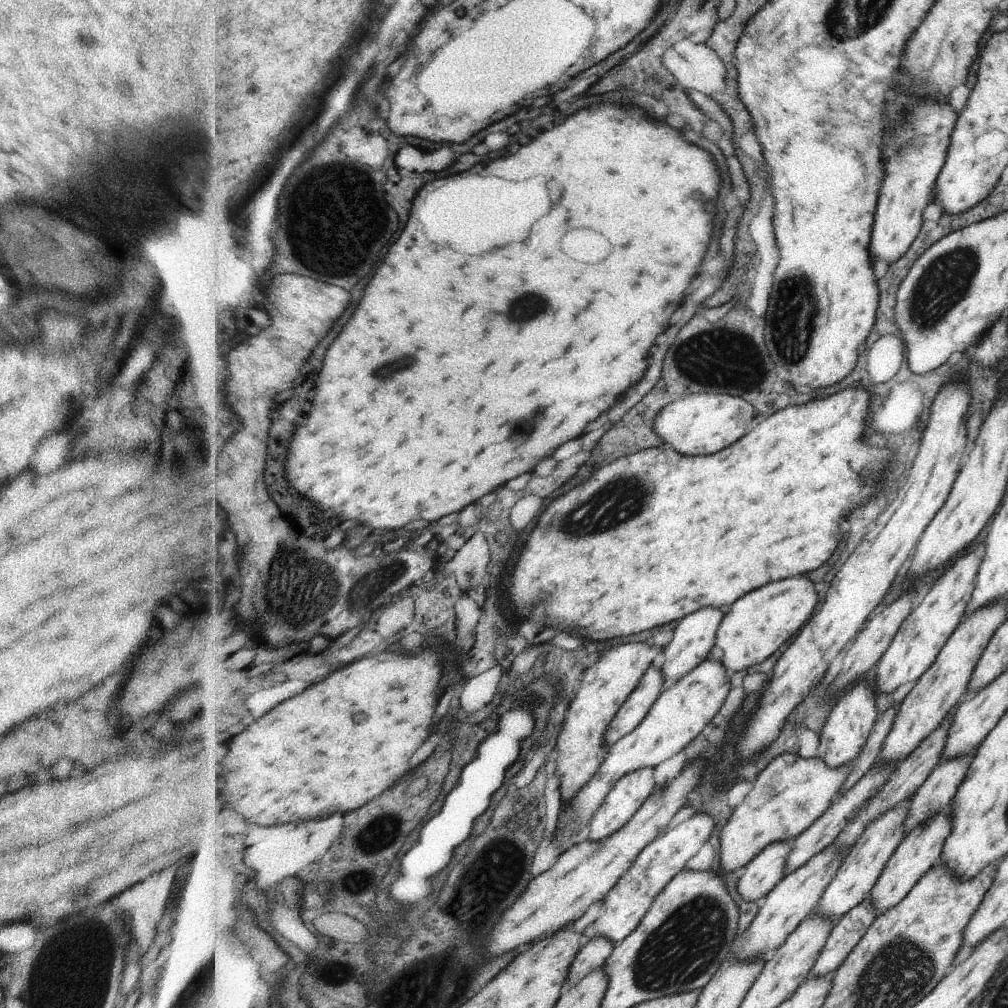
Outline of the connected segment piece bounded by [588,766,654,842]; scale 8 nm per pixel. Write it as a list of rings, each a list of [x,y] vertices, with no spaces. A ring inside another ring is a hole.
[[[654,766],[634,770],[614,783],[606,798],[593,812],[588,840],[598,842],[612,836],[637,814],[636,810],[645,804],[644,800],[654,788],[652,768]]]

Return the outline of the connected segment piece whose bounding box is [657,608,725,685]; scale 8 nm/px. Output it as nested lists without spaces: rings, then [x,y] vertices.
[[[704,608],[704,610],[698,610],[690,616],[686,616],[686,620],[678,622],[678,626],[674,629],[672,642],[664,648],[657,660],[657,665],[665,673],[666,685],[677,683],[678,680],[684,678],[700,663],[704,662],[707,655],[714,650],[716,634],[718,634],[720,622],[724,620],[725,614],[722,614],[718,608]]]

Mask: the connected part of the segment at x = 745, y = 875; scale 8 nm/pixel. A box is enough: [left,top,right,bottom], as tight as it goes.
[736,838,794,902]

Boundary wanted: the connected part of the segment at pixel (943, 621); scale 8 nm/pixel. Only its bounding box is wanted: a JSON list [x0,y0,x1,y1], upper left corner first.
[869,545,986,694]

